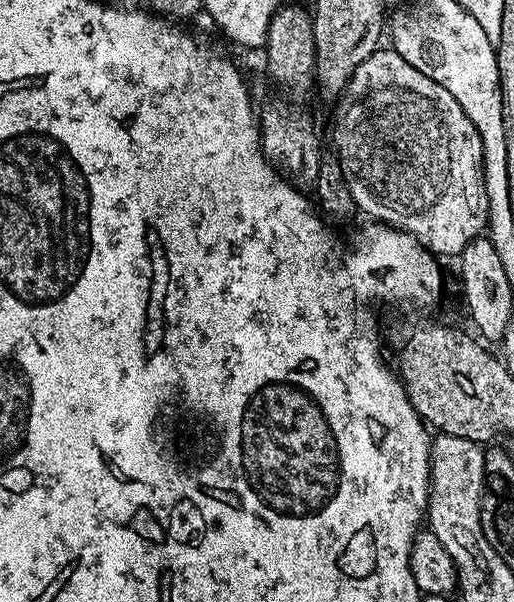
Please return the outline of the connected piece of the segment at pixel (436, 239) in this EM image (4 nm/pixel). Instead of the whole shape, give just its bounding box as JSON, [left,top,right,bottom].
[332,49,490,257]

